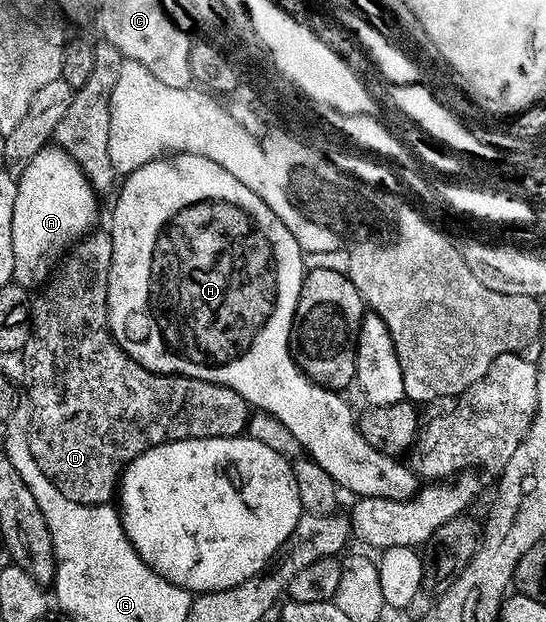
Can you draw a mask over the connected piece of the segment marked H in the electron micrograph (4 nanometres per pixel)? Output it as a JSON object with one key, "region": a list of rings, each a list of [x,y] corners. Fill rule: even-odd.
{"region":[[[178,154],[166,156],[161,160],[155,160],[144,168],[140,168],[134,174],[129,175],[125,182],[116,208],[114,210],[114,255],[112,256],[112,268],[110,269],[110,333],[118,347],[125,350],[128,357],[139,362],[145,370],[152,370],[156,374],[169,374],[180,378],[195,378],[211,382],[217,386],[232,388],[255,410],[263,414],[270,414],[280,420],[282,424],[294,436],[303,451],[315,462],[324,468],[332,476],[332,480],[338,483],[343,491],[346,490],[358,498],[383,498],[384,500],[396,500],[397,502],[409,502],[418,498],[420,494],[419,475],[410,469],[405,461],[390,458],[387,454],[376,452],[368,440],[358,431],[356,414],[350,411],[350,406],[345,402],[341,393],[326,389],[325,386],[316,386],[303,374],[300,367],[294,363],[294,357],[290,354],[290,334],[294,330],[294,317],[296,308],[300,304],[300,292],[307,276],[306,260],[300,244],[292,232],[252,192],[252,188],[244,188],[232,172],[220,168],[212,160],[195,154]]]}

